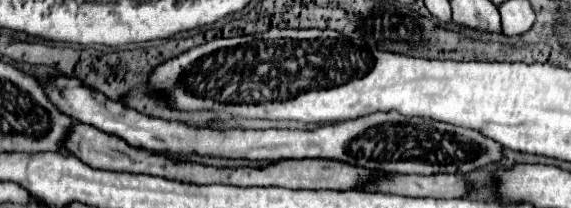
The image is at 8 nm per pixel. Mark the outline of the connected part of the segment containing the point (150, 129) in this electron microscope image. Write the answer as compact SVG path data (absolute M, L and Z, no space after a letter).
M53 77L45 85L49 101L73 121L93 125L105 133L117 135L133 147L147 151L175 151L175 153L199 153L213 157L243 157L243 159L337 159L349 165L361 165L367 169L379 169L385 173L403 175L435 175L435 173L471 173L487 165L495 165L503 159L501 143L481 135L475 129L455 127L429 117L403 117L397 111L371 113L351 121L319 127L315 131L213 131L195 129L177 121L165 121L149 115L141 115L121 101L107 99L93 87L83 85L77 77Z

